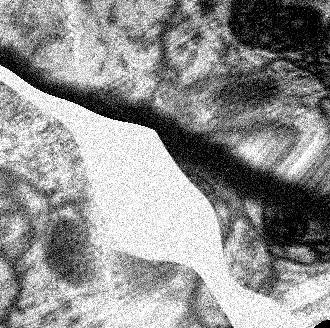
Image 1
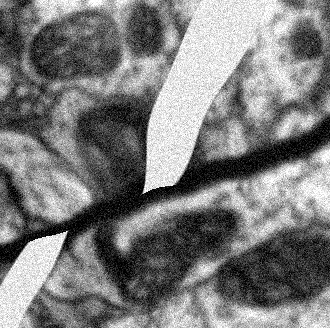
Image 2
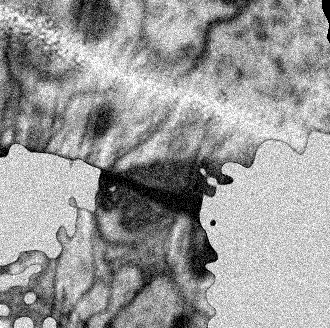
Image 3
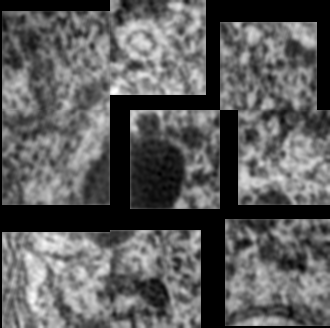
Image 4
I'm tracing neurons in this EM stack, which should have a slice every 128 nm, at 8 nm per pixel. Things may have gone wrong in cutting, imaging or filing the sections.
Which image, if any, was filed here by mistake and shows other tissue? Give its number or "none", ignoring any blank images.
4

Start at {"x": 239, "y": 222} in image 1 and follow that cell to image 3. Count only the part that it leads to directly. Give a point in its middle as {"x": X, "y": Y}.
{"x": 155, "y": 311}

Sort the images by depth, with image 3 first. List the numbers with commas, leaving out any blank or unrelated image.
3, 2, 1

